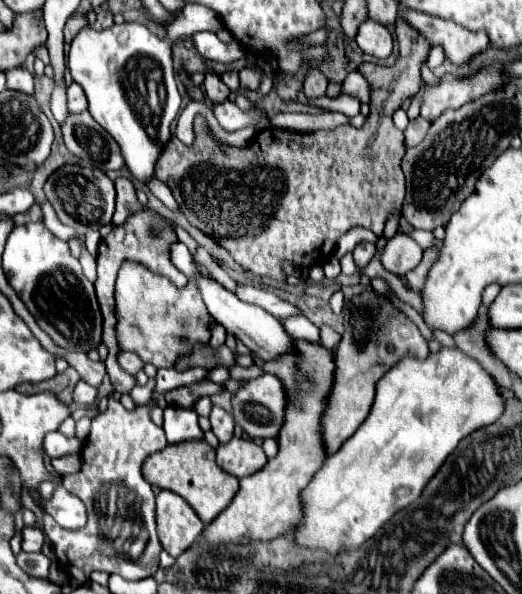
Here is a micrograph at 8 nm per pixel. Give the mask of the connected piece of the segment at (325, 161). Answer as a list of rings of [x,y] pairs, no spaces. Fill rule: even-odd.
[[[397,17],[397,41],[399,41],[399,59],[393,67],[381,67],[381,65],[375,65],[375,63],[363,63],[359,67],[359,71],[363,71],[363,75],[367,75],[367,81],[371,83],[371,113],[367,117],[367,123],[357,129],[353,125],[343,125],[343,127],[337,127],[333,131],[317,131],[317,133],[295,133],[295,131],[285,131],[285,129],[277,129],[277,127],[269,127],[261,133],[257,133],[249,145],[245,147],[223,147],[219,145],[217,141],[211,139],[211,135],[206,129],[206,120],[200,114],[196,115],[194,119],[194,132],[195,140],[191,147],[183,145],[175,135],[171,137],[171,143],[167,143],[167,147],[163,149],[163,155],[159,157],[159,163],[155,167],[155,177],[161,179],[173,193],[175,201],[179,203],[179,209],[181,213],[189,219],[189,223],[193,227],[197,227],[199,231],[203,231],[205,235],[209,235],[217,245],[221,245],[223,249],[229,251],[229,255],[247,271],[251,271],[253,275],[263,275],[263,277],[271,277],[271,279],[277,279],[277,281],[285,281],[287,275],[283,271],[283,263],[289,261],[293,267],[297,269],[309,269],[313,265],[325,265],[333,253],[335,253],[335,245],[337,245],[337,239],[347,233],[351,227],[365,227],[365,229],[371,229],[377,237],[383,235],[383,227],[385,227],[385,219],[393,213],[393,211],[399,211],[401,209],[401,203],[403,203],[403,195],[405,195],[405,177],[403,177],[403,171],[401,171],[401,159],[405,155],[405,137],[403,137],[403,131],[399,131],[395,125],[393,125],[393,119],[391,115],[401,107],[401,103],[407,99],[407,97],[413,97],[419,87],[421,87],[421,63],[423,59],[427,59],[429,55],[429,49],[431,49],[431,43],[421,35],[417,33],[411,25],[407,25],[407,21],[403,17]]]

